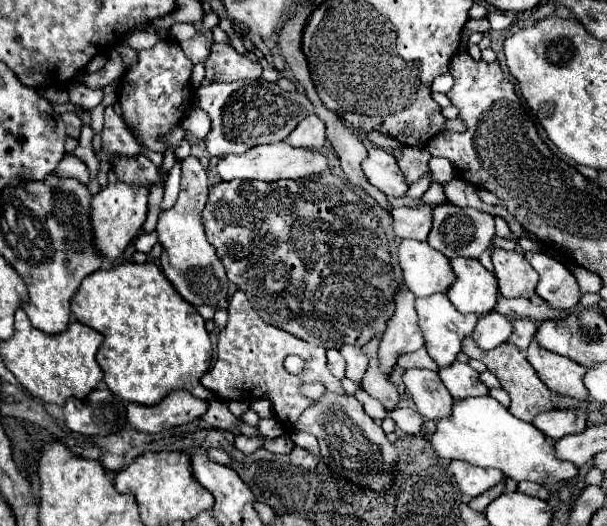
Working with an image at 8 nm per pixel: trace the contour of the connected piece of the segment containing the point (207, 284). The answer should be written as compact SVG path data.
M197 158L195 162L183 162L181 170L183 170L183 178L181 178L179 198L175 206L159 214L159 222L157 222L157 236L159 236L159 244L163 246L161 268L165 278L175 286L175 290L189 304L193 306L209 304L215 308L227 308L229 282L227 282L223 264L215 256L215 248L207 242L207 236L201 224L201 212L205 208L207 194L209 194L207 172Z

